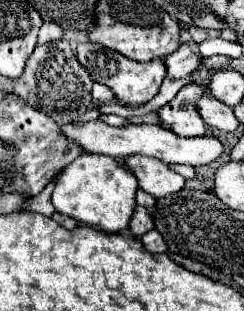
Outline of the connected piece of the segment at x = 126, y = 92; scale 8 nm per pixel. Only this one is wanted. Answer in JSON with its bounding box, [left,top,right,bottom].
[75,42,165,106]

